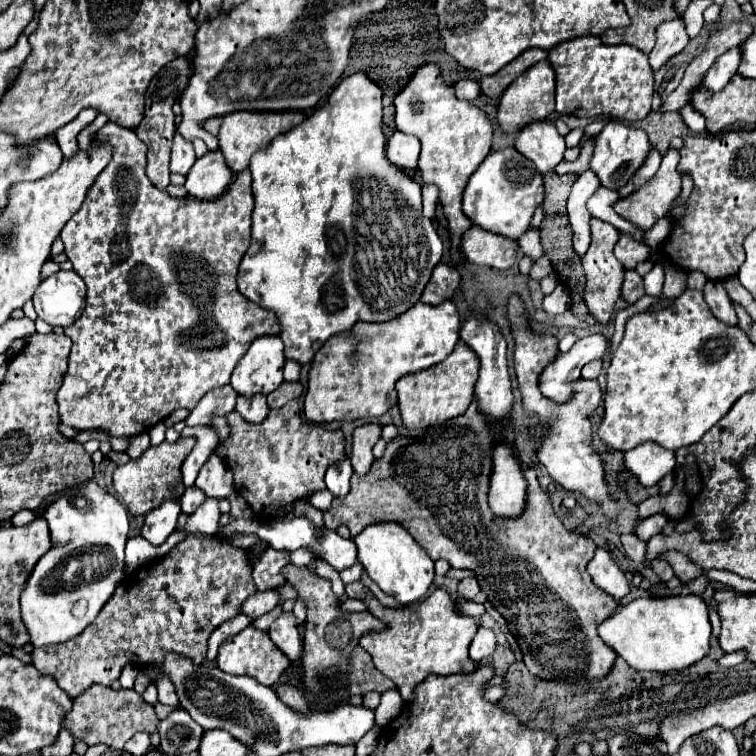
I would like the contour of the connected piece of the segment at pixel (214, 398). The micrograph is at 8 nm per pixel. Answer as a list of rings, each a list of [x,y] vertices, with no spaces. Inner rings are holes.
[[[229,384],[211,390],[211,392],[205,394],[205,398],[201,398],[201,402],[191,410],[191,414],[187,416],[185,424],[187,424],[187,426],[209,424],[213,418],[225,416],[227,412],[231,412],[231,410],[235,408],[235,398],[237,398],[237,392],[235,392],[233,386],[229,386]]]

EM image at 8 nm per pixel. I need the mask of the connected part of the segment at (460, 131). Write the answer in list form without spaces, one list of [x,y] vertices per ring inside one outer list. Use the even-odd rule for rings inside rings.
[[[427,64],[415,72],[405,90],[397,94],[395,108],[397,130],[413,134],[421,142],[421,156],[417,166],[421,184],[433,184],[439,188],[439,204],[443,206],[451,234],[451,262],[455,266],[467,266],[467,260],[461,252],[461,238],[465,230],[473,226],[473,222],[469,222],[469,218],[465,218],[465,212],[461,210],[461,194],[473,170],[477,170],[477,166],[491,152],[491,122],[485,118],[485,112],[481,108],[459,100],[453,88],[445,86],[435,64]]]

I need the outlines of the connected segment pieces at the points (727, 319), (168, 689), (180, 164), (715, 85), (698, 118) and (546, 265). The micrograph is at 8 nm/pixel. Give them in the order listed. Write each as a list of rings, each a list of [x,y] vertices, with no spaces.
[[[707,280],[705,288],[703,288],[703,298],[707,302],[707,306],[711,308],[711,312],[725,324],[737,324],[737,316],[733,310],[733,302],[727,296],[725,288],[721,286],[721,282],[717,280]]]
[[[159,678],[157,680],[157,690],[159,690],[159,702],[161,704],[167,704],[167,706],[177,706],[179,704],[175,688],[167,678]]]
[[[175,132],[175,138],[173,138],[173,150],[171,150],[171,172],[177,172],[177,174],[183,174],[187,176],[187,172],[191,170],[191,166],[195,164],[195,152],[193,152],[193,146],[191,142],[183,140],[177,132]]]
[[[733,46],[727,52],[723,52],[713,66],[707,70],[705,78],[703,78],[703,86],[709,92],[719,92],[727,86],[727,82],[731,80],[733,74],[737,74],[737,66],[741,62],[741,46]]]
[[[683,106],[681,110],[677,110],[677,114],[681,116],[681,120],[683,120],[683,124],[693,132],[693,134],[701,134],[703,130],[705,130],[705,118],[697,112],[697,110],[693,110],[693,106]]]
[[[543,254],[539,260],[535,260],[535,264],[533,264],[533,268],[531,268],[529,276],[531,276],[531,278],[535,278],[535,280],[541,280],[541,278],[545,278],[545,276],[547,276],[547,274],[551,274],[551,272],[553,272],[553,266],[551,266],[549,258]]]

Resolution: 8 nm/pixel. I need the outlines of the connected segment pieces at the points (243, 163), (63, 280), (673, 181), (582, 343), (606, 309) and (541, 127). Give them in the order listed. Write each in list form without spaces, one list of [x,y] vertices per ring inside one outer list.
[[[233,112],[223,116],[223,124],[219,128],[219,150],[223,152],[229,168],[237,174],[241,170],[245,170],[249,166],[249,158],[259,152],[265,150],[271,140],[287,130],[291,130],[293,126],[301,124],[307,116],[303,112]]]
[[[59,270],[37,286],[33,306],[41,320],[65,328],[73,324],[85,308],[85,282],[73,270]]]
[[[669,148],[663,156],[661,168],[657,174],[647,182],[647,186],[633,192],[629,198],[617,200],[613,206],[615,212],[637,224],[643,230],[649,230],[659,218],[669,214],[673,200],[681,192],[681,174],[677,172],[679,164],[679,150]]]
[[[589,334],[575,342],[569,352],[559,352],[555,362],[551,362],[541,374],[541,392],[553,402],[561,404],[571,394],[571,382],[579,378],[581,368],[597,358],[607,354],[607,336]]]
[[[591,218],[591,246],[589,246],[587,254],[583,256],[583,270],[585,270],[585,278],[587,278],[585,304],[587,304],[589,312],[595,316],[595,320],[601,322],[601,324],[607,324],[611,320],[613,306],[621,298],[625,268],[613,256],[613,246],[617,244],[617,240],[619,240],[619,230],[617,228],[613,228],[611,224],[607,224],[599,218]]]
[[[537,122],[519,132],[515,148],[529,160],[535,162],[541,174],[551,172],[565,152],[565,138],[555,130],[551,122]]]

